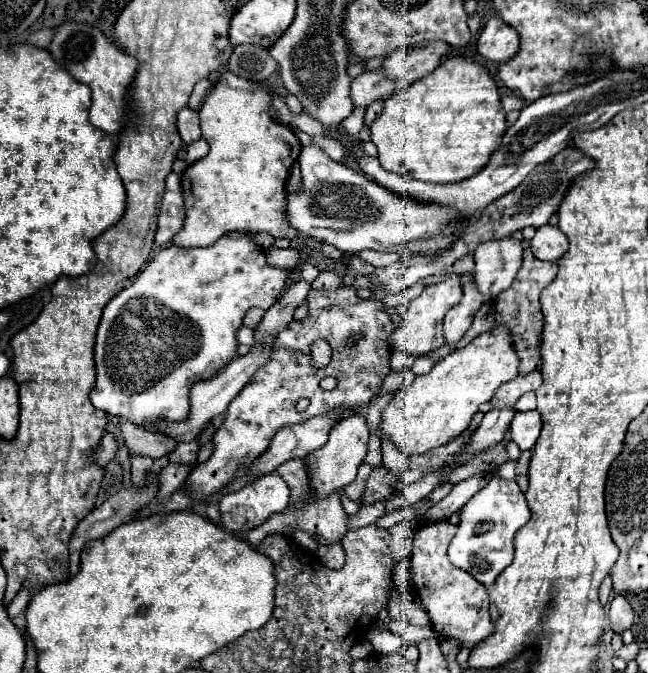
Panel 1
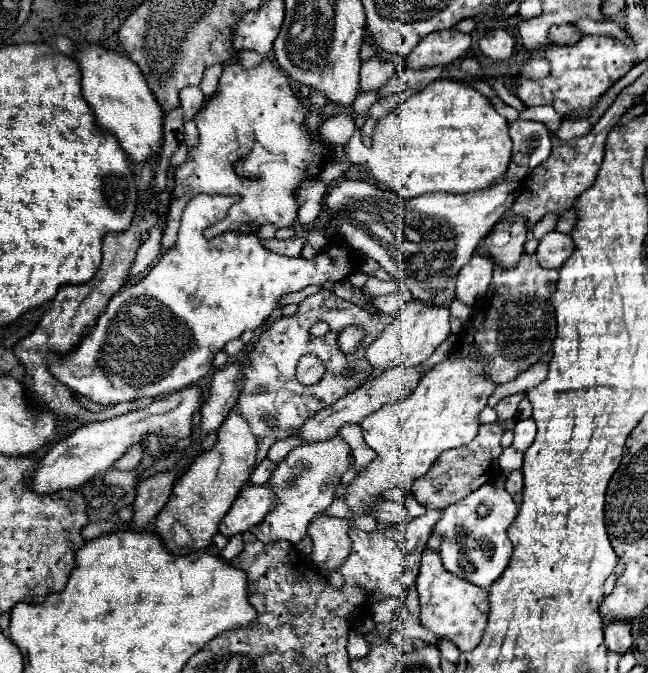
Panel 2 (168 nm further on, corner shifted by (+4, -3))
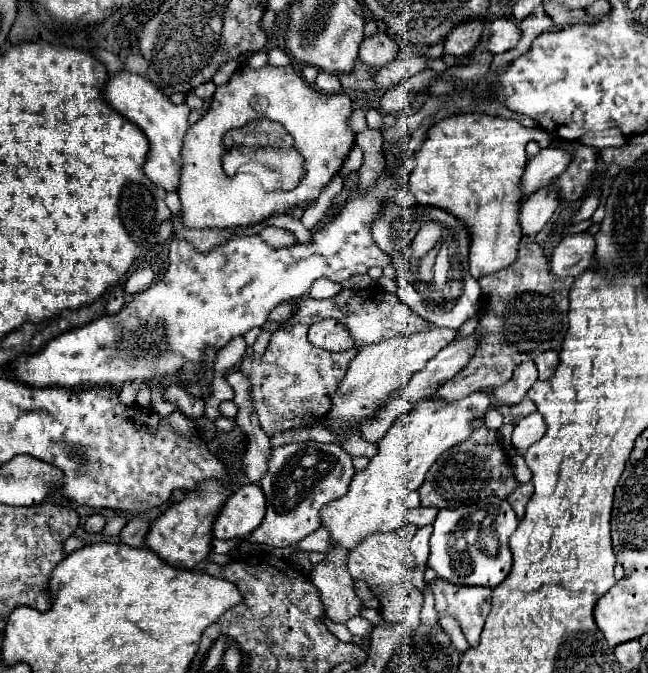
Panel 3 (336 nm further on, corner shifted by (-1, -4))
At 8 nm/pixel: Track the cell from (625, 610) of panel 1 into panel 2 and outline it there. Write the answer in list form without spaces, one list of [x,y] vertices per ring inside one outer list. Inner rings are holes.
[[[608,621],[604,627],[604,641],[612,653],[626,653],[632,647],[630,625],[624,621]]]

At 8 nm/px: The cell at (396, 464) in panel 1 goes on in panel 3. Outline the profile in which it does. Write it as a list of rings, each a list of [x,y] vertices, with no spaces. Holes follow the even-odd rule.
[[[489,496],[481,500],[481,506],[461,506],[455,510],[439,510],[439,516],[433,522],[433,534],[431,534],[431,554],[429,554],[429,566],[441,576],[443,580],[449,580],[453,584],[465,584],[465,586],[489,586],[495,588],[499,582],[505,580],[505,576],[511,570],[513,558],[509,550],[509,536],[515,532],[519,520],[509,506],[507,500],[499,496]],[[477,510],[487,510],[487,516],[495,516],[493,524],[483,528],[477,528],[475,524],[469,524],[471,514]]]

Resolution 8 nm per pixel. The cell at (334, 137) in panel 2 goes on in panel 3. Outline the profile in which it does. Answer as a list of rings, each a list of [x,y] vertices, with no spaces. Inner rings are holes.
[[[357,108],[351,116],[349,116],[349,128],[353,130],[353,132],[363,132],[365,128],[367,128],[367,124],[365,124],[365,108]]]

